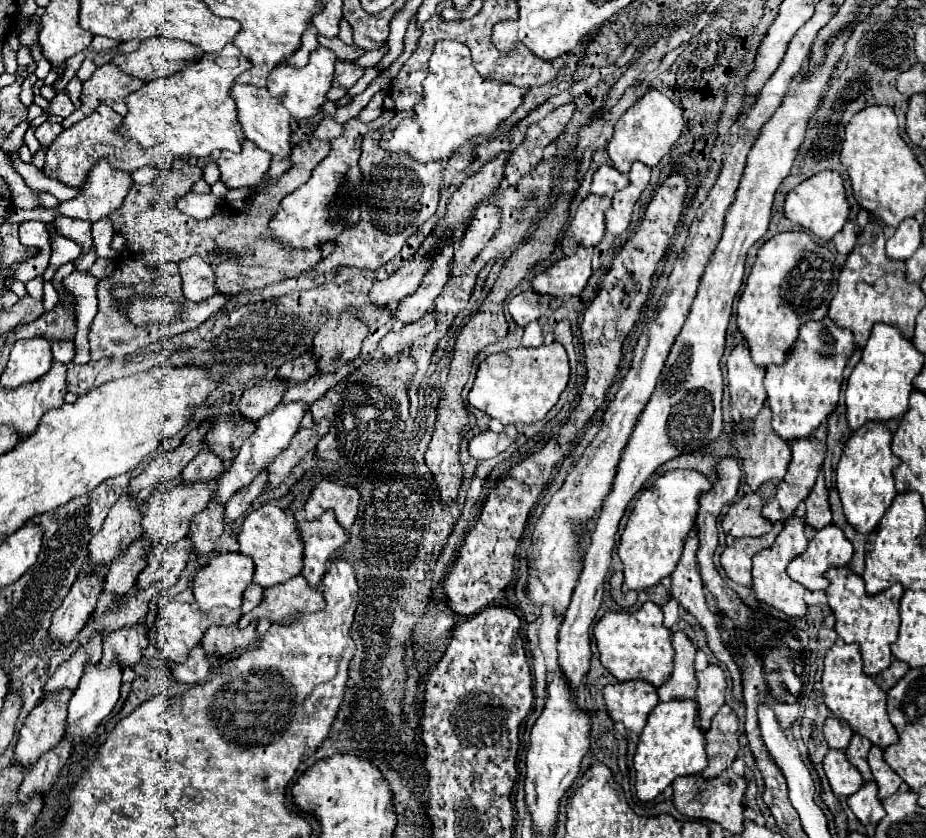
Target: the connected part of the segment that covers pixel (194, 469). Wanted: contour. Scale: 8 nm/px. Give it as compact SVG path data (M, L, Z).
M204 446L200 450L200 454L188 462L188 466L182 470L182 480L184 482L202 482L208 478L218 476L224 470L224 462L212 454L212 450L208 446Z

